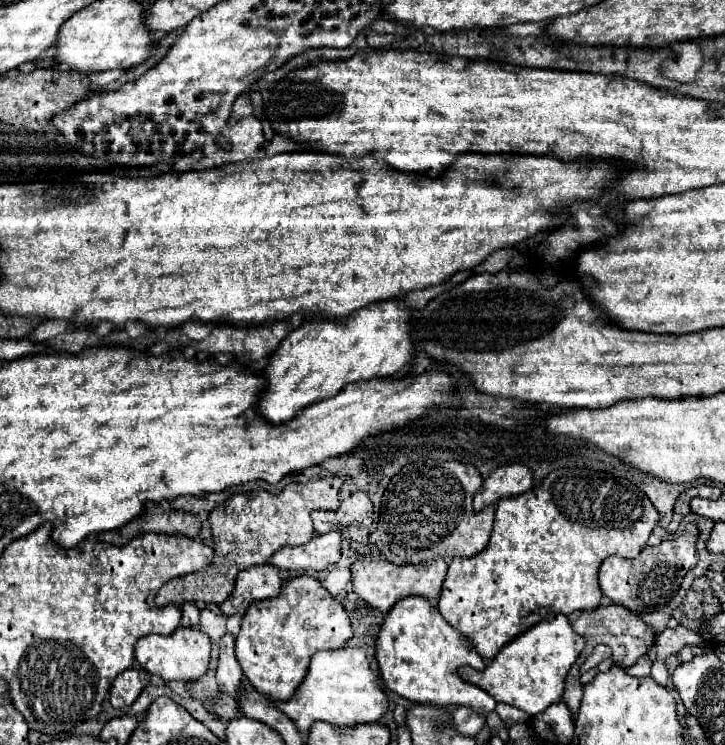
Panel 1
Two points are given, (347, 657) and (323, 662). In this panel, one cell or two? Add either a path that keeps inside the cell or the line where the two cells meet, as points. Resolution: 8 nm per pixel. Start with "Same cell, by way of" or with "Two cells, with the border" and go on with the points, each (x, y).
Same cell, by way of (335, 662)

